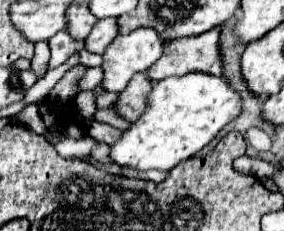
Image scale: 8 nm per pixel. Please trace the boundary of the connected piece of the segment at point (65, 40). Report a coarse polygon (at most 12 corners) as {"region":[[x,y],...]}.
{"region":[[66,31],[48,41],[48,67],[62,65],[82,51],[84,41],[74,41]]}

